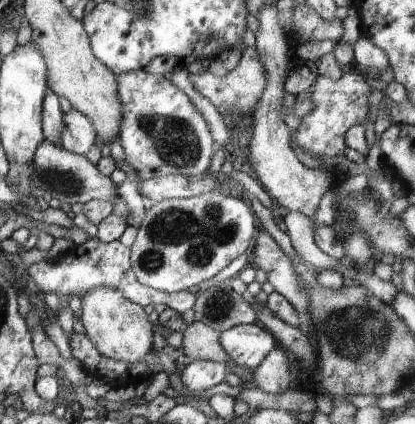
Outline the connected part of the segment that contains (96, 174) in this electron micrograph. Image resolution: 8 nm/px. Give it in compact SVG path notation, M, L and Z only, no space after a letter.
M44 141L36 149L32 180L36 187L46 192L47 198L57 199L63 203L83 205L91 200L103 200L113 207L116 205L118 186L109 176L101 173L85 156L68 152L51 142Z

